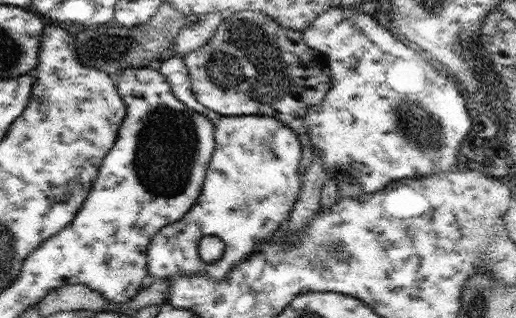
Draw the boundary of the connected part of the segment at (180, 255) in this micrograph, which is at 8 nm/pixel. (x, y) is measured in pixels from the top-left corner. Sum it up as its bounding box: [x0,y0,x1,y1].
[146,55,303,280]

